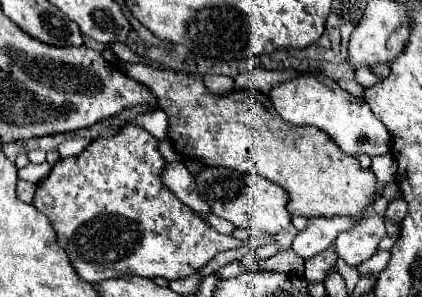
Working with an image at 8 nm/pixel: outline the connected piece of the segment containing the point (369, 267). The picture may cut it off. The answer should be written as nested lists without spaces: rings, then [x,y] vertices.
[[[376,251],[376,255],[372,255],[366,263],[362,263],[358,267],[358,271],[360,271],[360,275],[374,273],[374,277],[378,277],[380,271],[388,265],[388,261],[390,261],[390,251]]]

